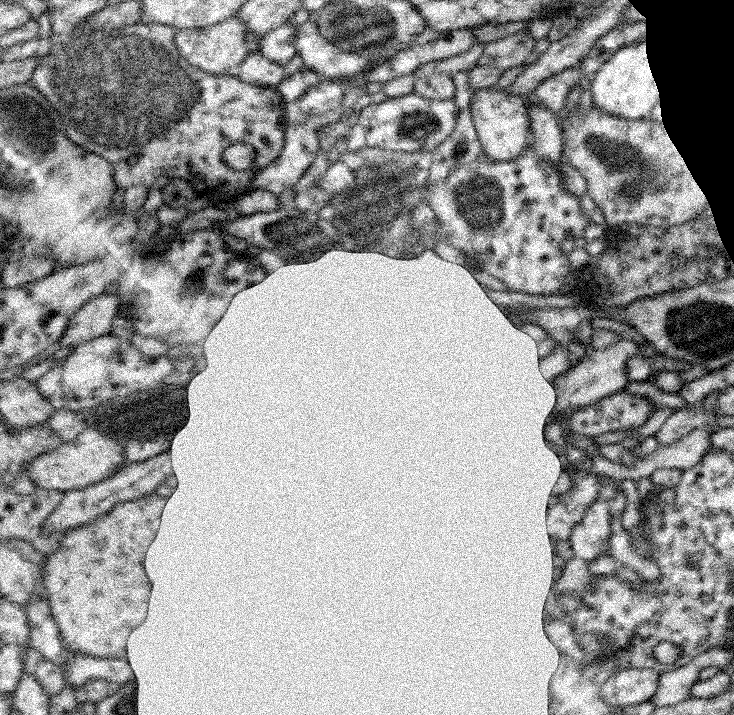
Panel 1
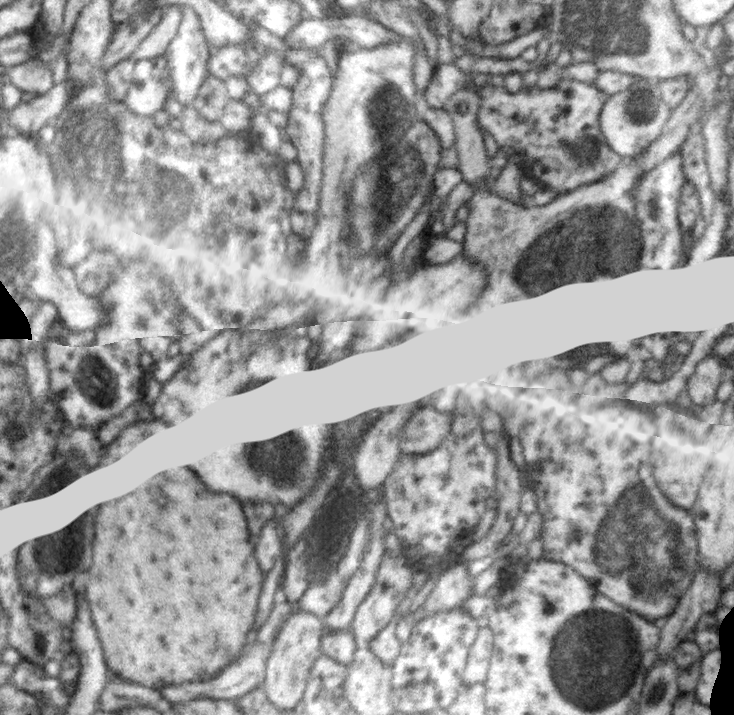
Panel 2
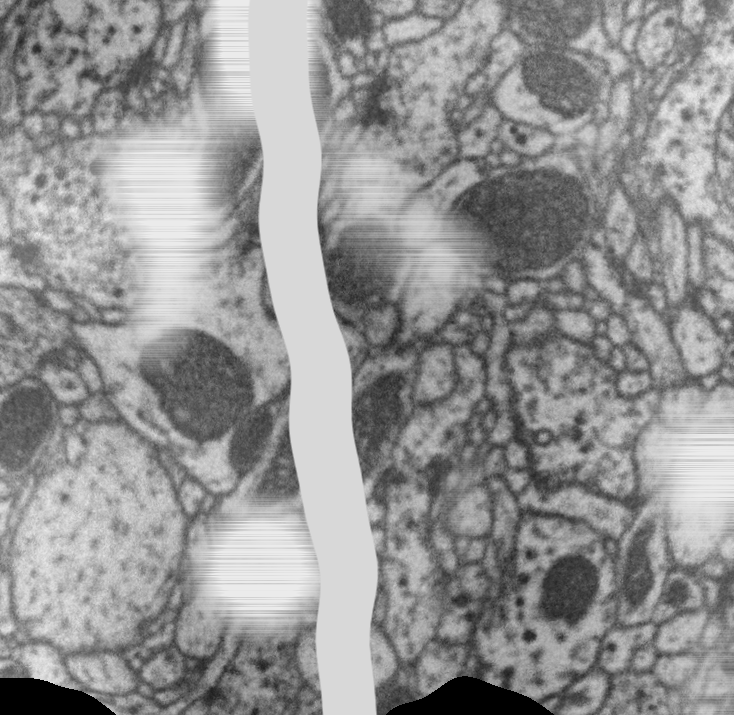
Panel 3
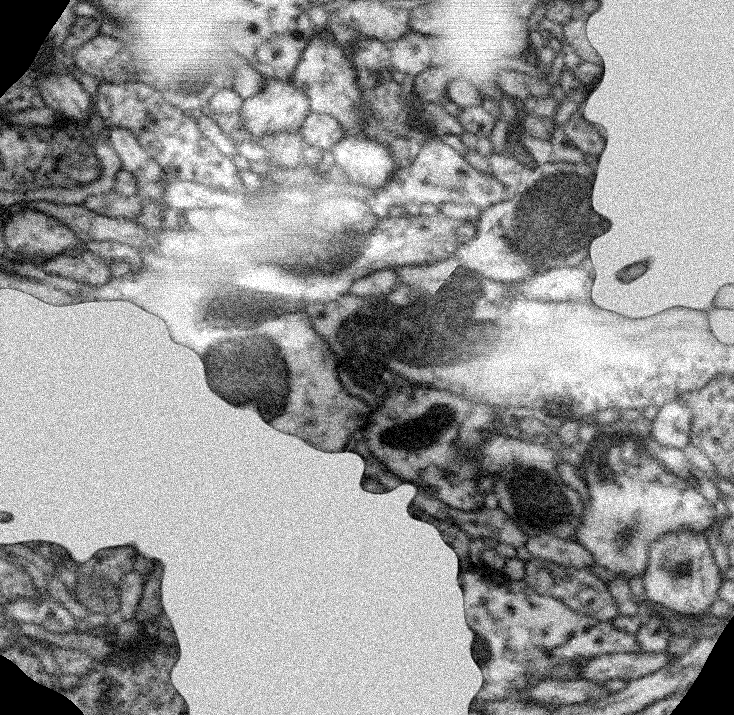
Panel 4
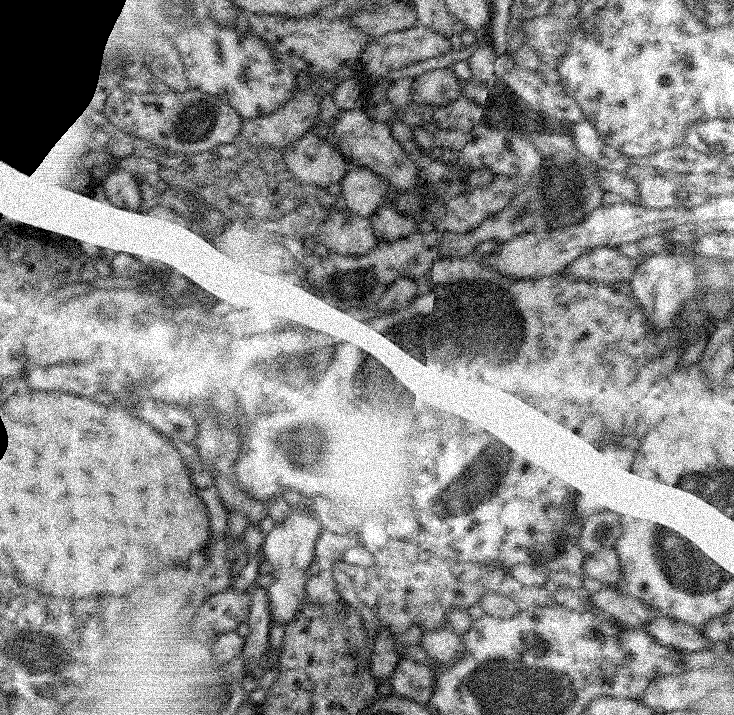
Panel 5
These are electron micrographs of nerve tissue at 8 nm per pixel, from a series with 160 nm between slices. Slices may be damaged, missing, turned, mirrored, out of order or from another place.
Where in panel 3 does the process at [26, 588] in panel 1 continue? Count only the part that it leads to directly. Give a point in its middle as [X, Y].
[166, 668]

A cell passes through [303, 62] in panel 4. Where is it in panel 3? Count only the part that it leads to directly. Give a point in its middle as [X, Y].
[610, 518]

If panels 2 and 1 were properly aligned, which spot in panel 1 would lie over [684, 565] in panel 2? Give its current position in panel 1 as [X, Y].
[104, 48]

